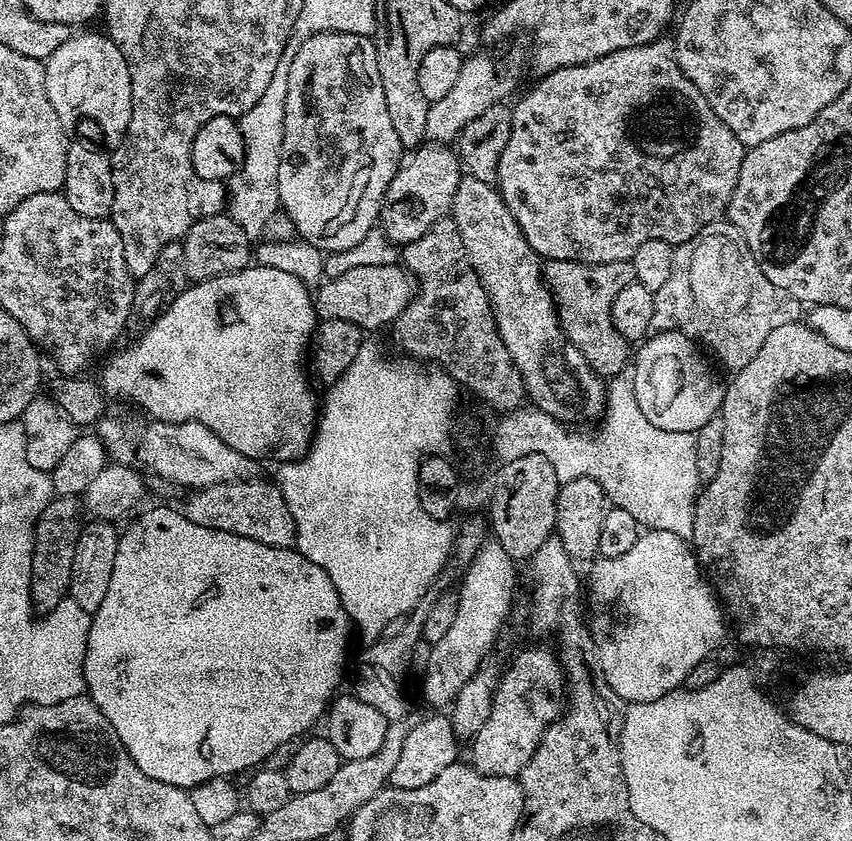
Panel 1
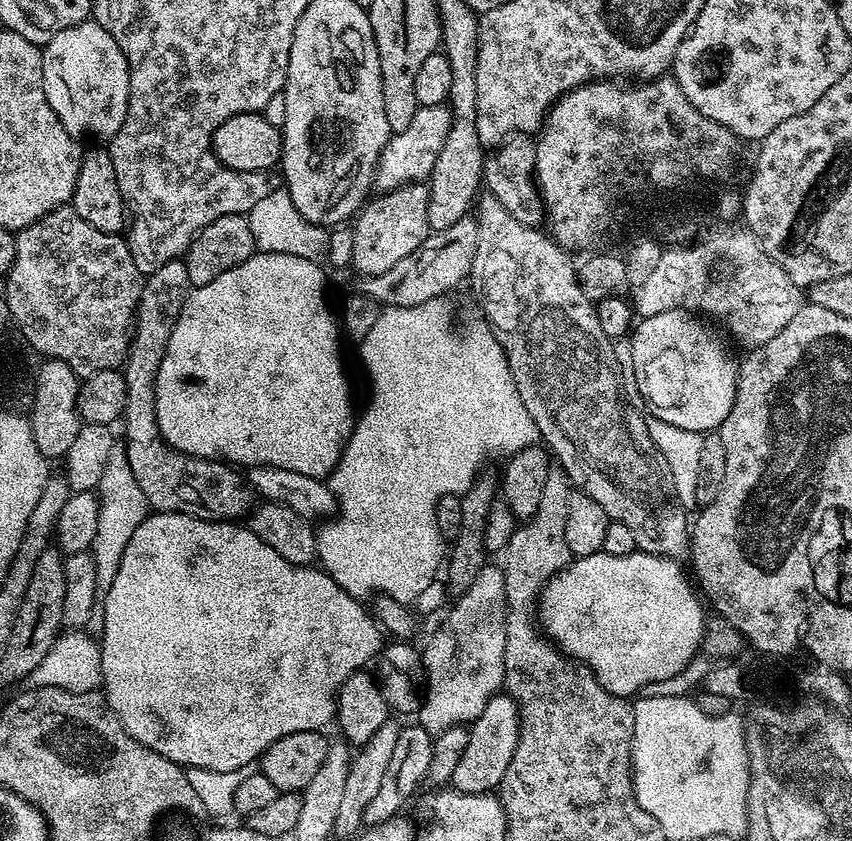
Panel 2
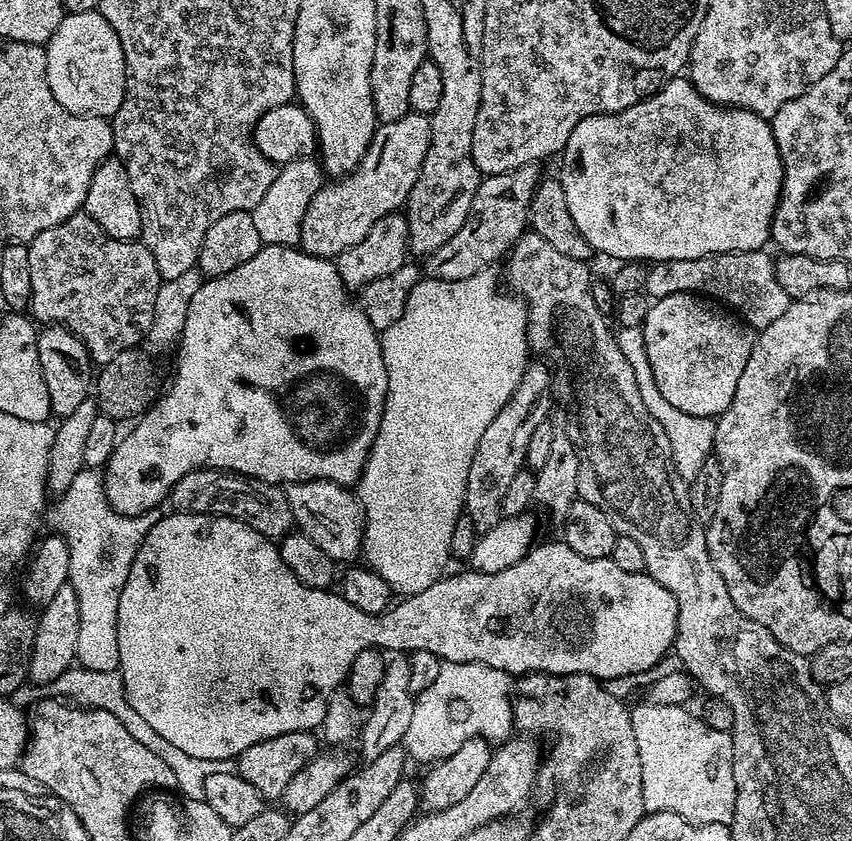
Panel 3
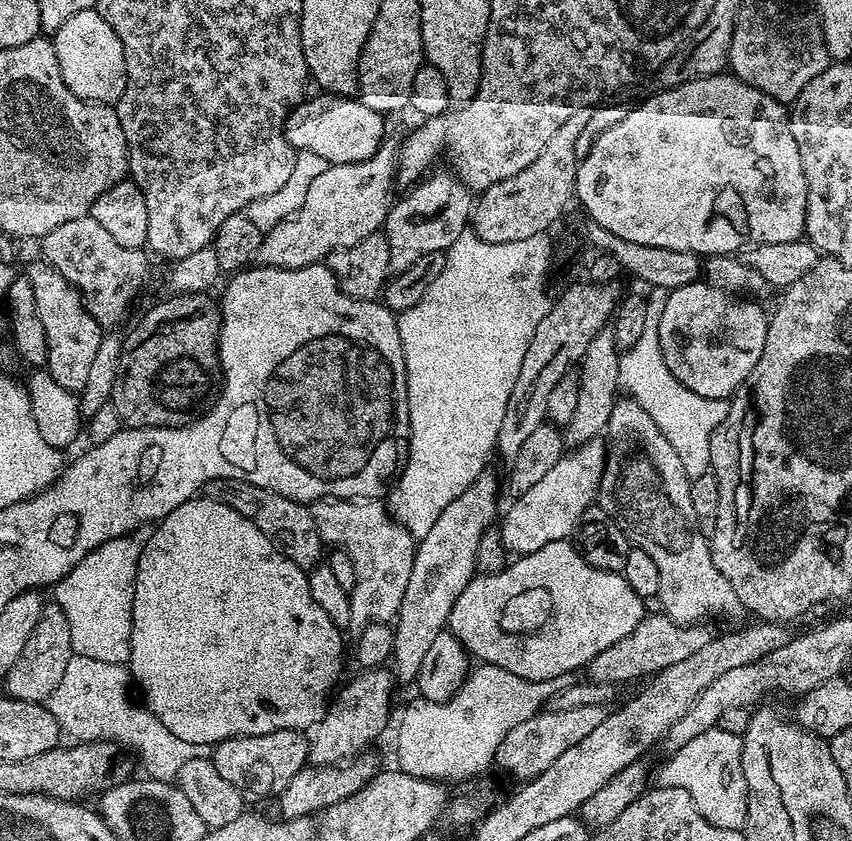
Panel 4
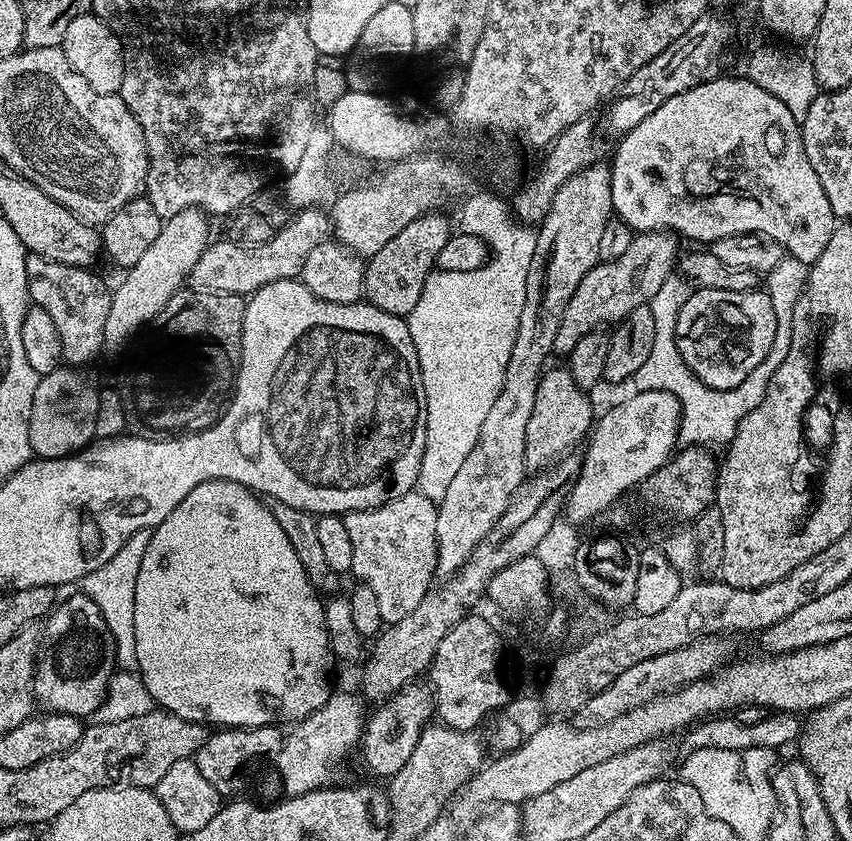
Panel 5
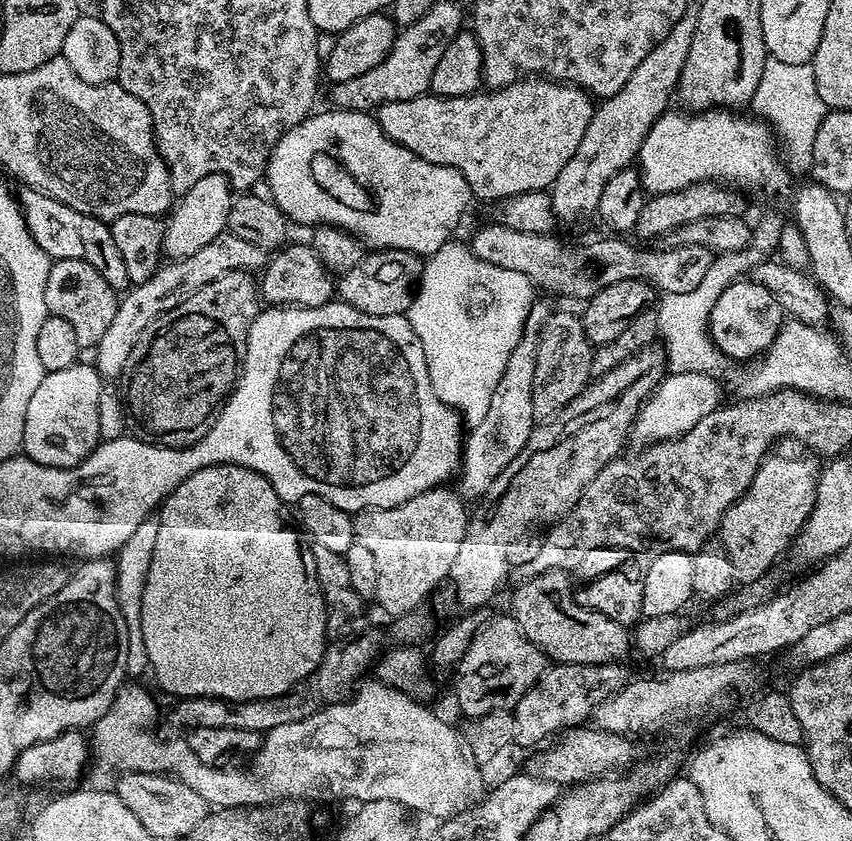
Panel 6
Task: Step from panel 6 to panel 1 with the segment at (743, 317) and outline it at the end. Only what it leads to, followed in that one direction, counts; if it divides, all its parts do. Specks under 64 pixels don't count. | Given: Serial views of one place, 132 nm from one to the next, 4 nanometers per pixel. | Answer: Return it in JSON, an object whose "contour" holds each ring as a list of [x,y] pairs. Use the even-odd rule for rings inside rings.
{"contour":[[[652,332],[637,348],[640,349],[634,352],[636,365],[632,368],[630,390],[636,396],[638,410],[648,415],[650,426],[694,434],[719,413],[725,385],[712,373],[711,366],[704,361],[705,353],[687,332]]]}

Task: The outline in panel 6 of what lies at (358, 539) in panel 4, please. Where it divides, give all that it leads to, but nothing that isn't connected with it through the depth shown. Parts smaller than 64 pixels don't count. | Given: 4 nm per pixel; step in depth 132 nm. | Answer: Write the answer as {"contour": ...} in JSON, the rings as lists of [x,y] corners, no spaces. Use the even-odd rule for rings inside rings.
{"contour":[[[448,486],[431,488],[393,508],[370,508],[355,513],[357,541],[362,546],[366,546],[366,550],[370,550],[370,554],[374,554],[374,559],[378,561],[380,577],[374,600],[389,612],[389,617],[395,618],[421,607],[425,603],[423,600],[440,583],[448,580],[450,570],[454,566],[454,558],[458,558],[458,549],[462,546],[462,538],[466,534],[466,526],[470,519],[469,509],[464,509],[465,501],[453,489],[452,492]]]}

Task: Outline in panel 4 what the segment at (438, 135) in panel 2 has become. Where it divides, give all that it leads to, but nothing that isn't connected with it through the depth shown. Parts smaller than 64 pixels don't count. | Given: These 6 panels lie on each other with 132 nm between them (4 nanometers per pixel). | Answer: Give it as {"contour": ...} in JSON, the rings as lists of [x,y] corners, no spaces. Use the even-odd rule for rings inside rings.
{"contour":[[[391,142],[381,144],[378,151],[362,162],[349,164],[329,164],[328,168],[310,185],[305,201],[295,215],[288,220],[278,222],[269,230],[264,241],[258,246],[255,263],[269,268],[305,268],[311,264],[327,261],[328,255],[350,246],[358,246],[362,238],[370,238],[370,234],[381,231],[384,219],[388,216],[394,203],[392,191],[398,188],[396,182],[397,145]]]}

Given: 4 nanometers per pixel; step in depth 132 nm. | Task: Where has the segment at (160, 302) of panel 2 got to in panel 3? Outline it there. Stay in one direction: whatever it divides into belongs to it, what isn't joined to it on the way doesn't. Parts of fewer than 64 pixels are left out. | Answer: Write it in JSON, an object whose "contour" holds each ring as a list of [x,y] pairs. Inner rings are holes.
{"contour":[[[199,468],[183,476],[174,487],[170,497],[171,507],[186,514],[206,514],[234,518],[254,530],[258,530],[267,540],[279,542],[283,536],[293,531],[294,521],[290,502],[284,488],[279,484],[268,484],[253,476],[241,476],[238,472]]]}

